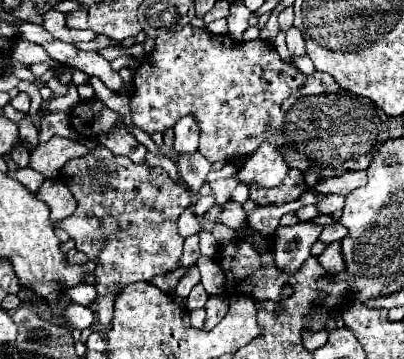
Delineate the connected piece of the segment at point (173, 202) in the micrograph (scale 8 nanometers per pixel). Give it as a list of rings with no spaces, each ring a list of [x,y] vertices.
[[[105,147],[91,155],[69,159],[61,167],[59,179],[77,199],[77,209],[59,221],[57,227],[69,233],[75,249],[97,263],[97,299],[89,309],[101,325],[109,325],[119,287],[135,281],[151,281],[181,267],[185,239],[177,233],[177,217],[181,209],[192,204],[192,195],[187,188],[175,185],[163,169],[149,167],[147,163],[131,163],[127,157],[117,157]]]

